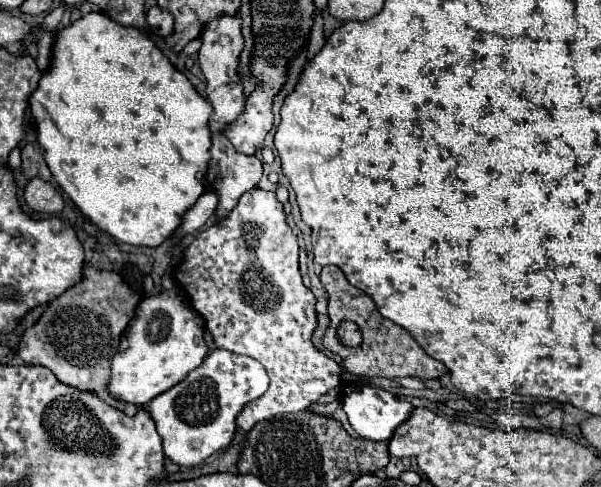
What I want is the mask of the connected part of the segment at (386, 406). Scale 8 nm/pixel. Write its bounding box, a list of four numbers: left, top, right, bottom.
[342,386,412,442]

